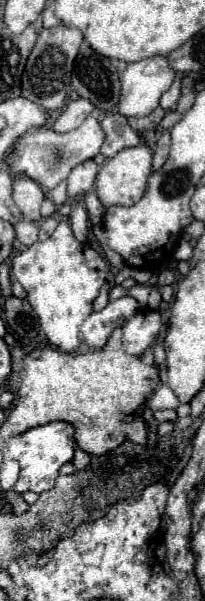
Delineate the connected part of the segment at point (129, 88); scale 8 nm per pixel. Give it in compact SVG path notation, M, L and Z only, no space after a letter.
M164 56L144 58L126 66L122 74L122 96L118 112L126 118L150 116L160 102L160 96L170 88L174 70Z

